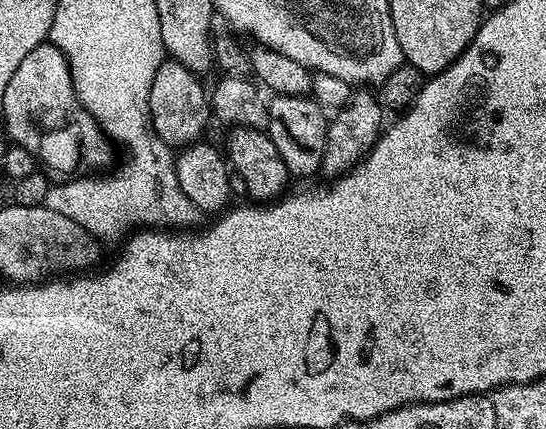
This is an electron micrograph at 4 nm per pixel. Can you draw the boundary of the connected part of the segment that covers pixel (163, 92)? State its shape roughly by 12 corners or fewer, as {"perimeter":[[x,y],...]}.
{"perimeter":[[164,58],[149,89],[159,142],[202,140],[213,112],[202,78]]}

